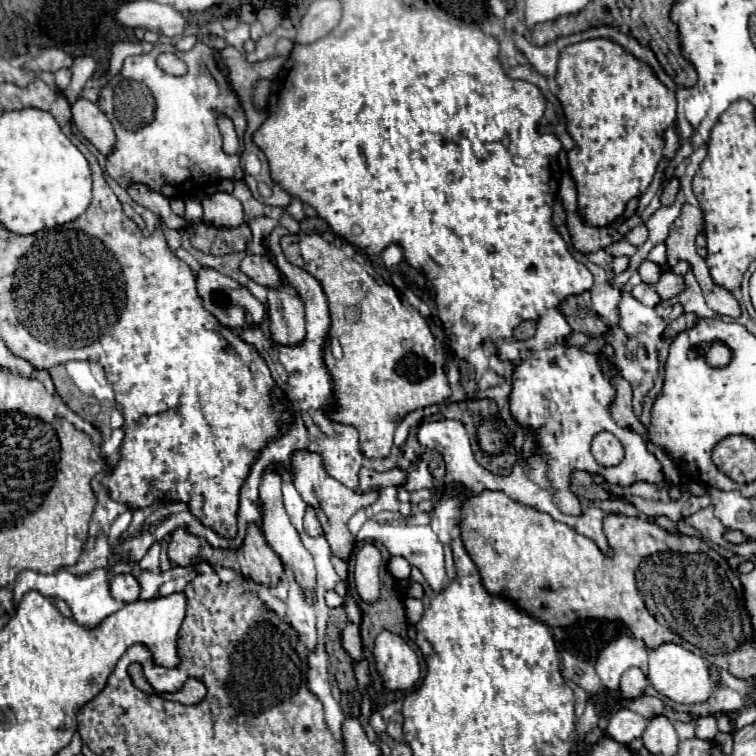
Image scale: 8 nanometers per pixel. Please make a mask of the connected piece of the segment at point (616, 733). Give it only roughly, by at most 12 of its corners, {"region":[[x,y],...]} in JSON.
{"region":[[630,709],[610,717],[606,733],[618,743],[640,739],[648,721]]}

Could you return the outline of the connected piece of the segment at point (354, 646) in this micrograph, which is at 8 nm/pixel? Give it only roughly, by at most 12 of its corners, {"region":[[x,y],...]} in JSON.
{"region":[[348,623],[342,645],[352,659],[362,657],[360,627]]}

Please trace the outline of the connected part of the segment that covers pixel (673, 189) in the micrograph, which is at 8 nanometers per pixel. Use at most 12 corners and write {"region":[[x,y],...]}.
{"region":[[672,177],[660,195],[660,203],[672,205],[680,189],[680,181]]}

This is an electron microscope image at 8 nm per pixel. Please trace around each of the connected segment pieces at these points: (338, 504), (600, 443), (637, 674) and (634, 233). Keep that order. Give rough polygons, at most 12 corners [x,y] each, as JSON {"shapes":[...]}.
{"shapes":[[[294,451],[294,487],[318,509],[324,537],[344,561],[348,519],[380,493],[356,493],[330,477],[316,451]],[[606,431],[592,439],[592,455],[600,465],[618,465],[622,445]],[[628,669],[620,681],[622,699],[644,695],[648,679],[640,669]],[[638,225],[628,233],[626,241],[638,247],[646,241],[648,231]]]}

